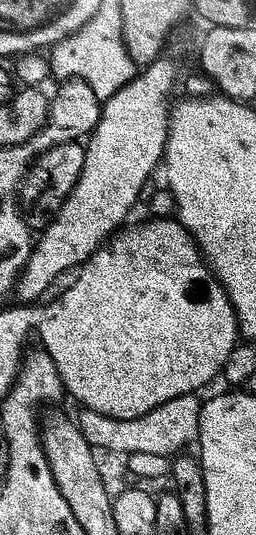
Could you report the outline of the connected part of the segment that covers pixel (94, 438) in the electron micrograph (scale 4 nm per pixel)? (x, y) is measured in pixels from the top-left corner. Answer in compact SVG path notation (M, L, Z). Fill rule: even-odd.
M200 395L180 396L155 410L151 414L143 414L143 418L116 420L107 418L98 412L82 411L76 417L77 425L81 427L83 438L91 447L115 450L127 457L133 454L157 454L168 458L182 453L188 444L196 445L201 434L201 409L203 400Z

